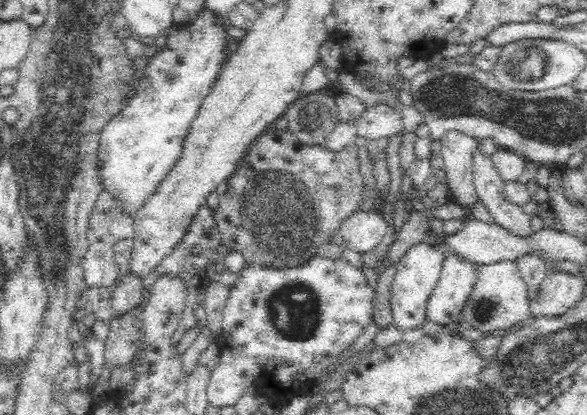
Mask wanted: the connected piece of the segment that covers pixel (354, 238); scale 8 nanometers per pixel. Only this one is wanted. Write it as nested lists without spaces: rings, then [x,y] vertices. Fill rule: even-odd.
[[[360,210],[348,216],[342,223],[342,227],[340,227],[340,235],[344,239],[342,247],[352,249],[352,251],[357,251],[360,254],[368,253],[368,251],[372,251],[383,241],[388,227],[389,225],[385,222],[382,215]]]

